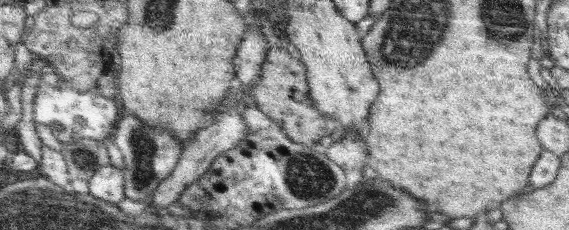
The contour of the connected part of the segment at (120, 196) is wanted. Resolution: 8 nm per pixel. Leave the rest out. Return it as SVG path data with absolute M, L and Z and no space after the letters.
M111 164L102 167L89 180L89 194L104 202L118 204L124 200L124 177L122 171Z

